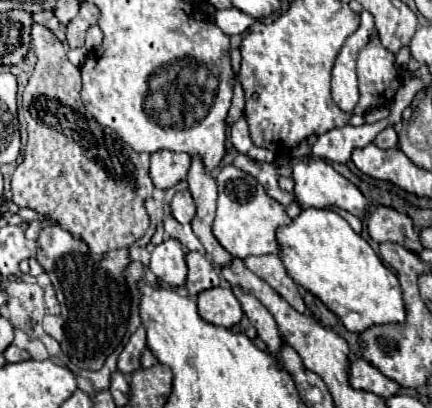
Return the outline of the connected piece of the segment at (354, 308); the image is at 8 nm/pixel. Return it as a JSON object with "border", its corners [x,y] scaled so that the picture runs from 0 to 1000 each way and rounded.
{"border":[[[708,510],[694,520],[690,534],[676,539],[676,549],[648,559],[639,578],[653,603],[648,632],[671,681],[713,716],[722,716],[731,730],[741,730],[745,745],[792,784],[806,814],[838,819],[843,809],[880,794],[935,794],[940,755],[917,672],[884,647],[884,637],[870,627],[856,598],[833,574],[824,574],[787,525],[778,525],[773,515]]]}

